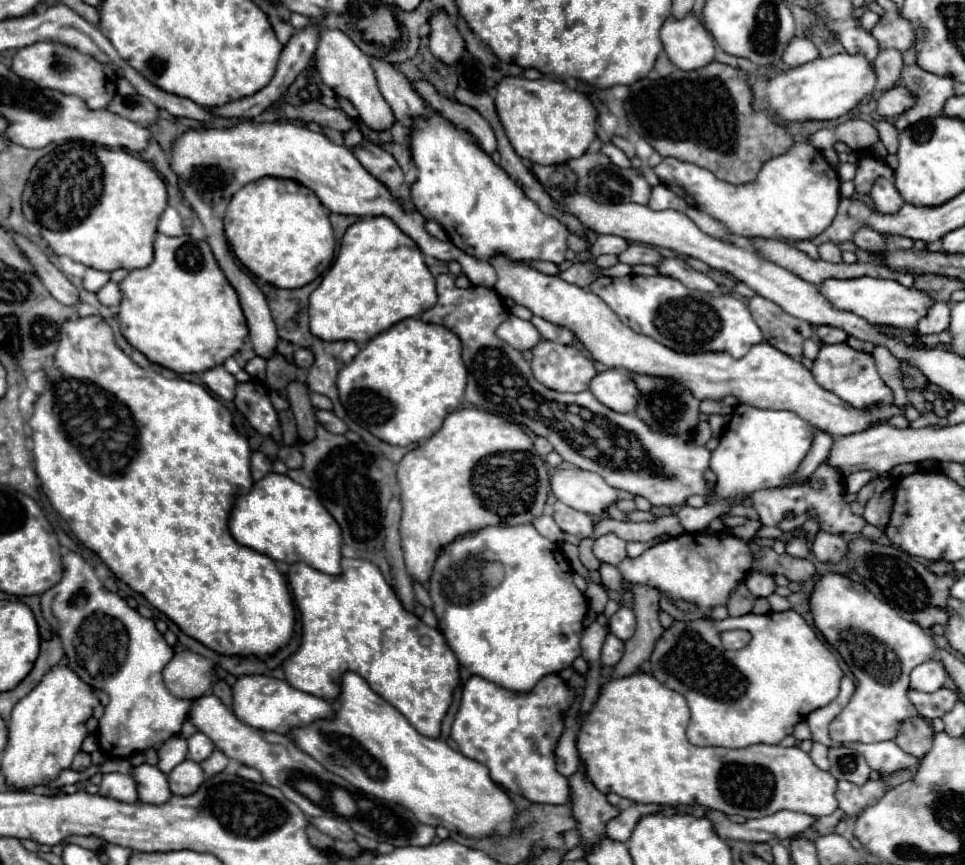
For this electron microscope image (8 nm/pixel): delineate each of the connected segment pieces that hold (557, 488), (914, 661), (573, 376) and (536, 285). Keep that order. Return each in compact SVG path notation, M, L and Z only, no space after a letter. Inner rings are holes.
M579 468L555 470L551 474L551 490L563 504L591 516L603 516L619 500L617 490L599 474Z
M839 574L817 578L811 594L811 612L815 626L843 656L857 678L853 698L829 726L831 738L835 742L895 740L901 724L919 716L907 700L909 674L917 664L935 658L937 648L933 638L915 622L901 618L889 604L877 600L869 590Z
M541 340L533 348L531 370L533 370L533 376L541 384L545 384L545 386L549 386L551 390L557 390L557 392L583 392L583 390L587 390L593 376L597 374L595 362L591 358L585 358L577 348L557 344L557 342L545 342L545 340Z
M495 256L489 262L497 270L499 280L495 288L503 298L511 298L515 304L529 308L535 316L569 328L575 338L591 352L591 356L607 368L623 368L629 374L671 378L683 384L699 400L723 400L725 396L735 396L741 404L749 404L755 408L791 410L805 418L809 424L833 436L862 432L877 422L896 428L909 426L907 418L894 403L859 410L849 406L841 398L831 398L831 392L823 390L801 362L789 358L787 354L781 354L767 342L753 346L749 354L739 360L735 360L727 352L675 352L649 336L633 332L599 296L595 296L593 292L585 292L585 288L567 284L559 276L541 274L527 264L511 262L505 256Z

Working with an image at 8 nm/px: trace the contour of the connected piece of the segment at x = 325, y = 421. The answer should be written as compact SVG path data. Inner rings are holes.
M315 410L315 418L317 418L317 422L325 428L325 430L329 430L329 432L335 432L335 434L345 434L347 432L347 426L345 426L345 422L343 420L339 420L331 410Z

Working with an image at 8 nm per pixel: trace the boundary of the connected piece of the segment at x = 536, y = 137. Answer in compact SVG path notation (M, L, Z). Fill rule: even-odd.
M505 78L497 86L495 104L515 152L531 162L543 166L565 164L581 158L597 138L597 108L585 94L567 88L561 80Z

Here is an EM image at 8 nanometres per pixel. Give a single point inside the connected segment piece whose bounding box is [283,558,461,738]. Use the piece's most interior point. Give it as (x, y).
(354, 622)

